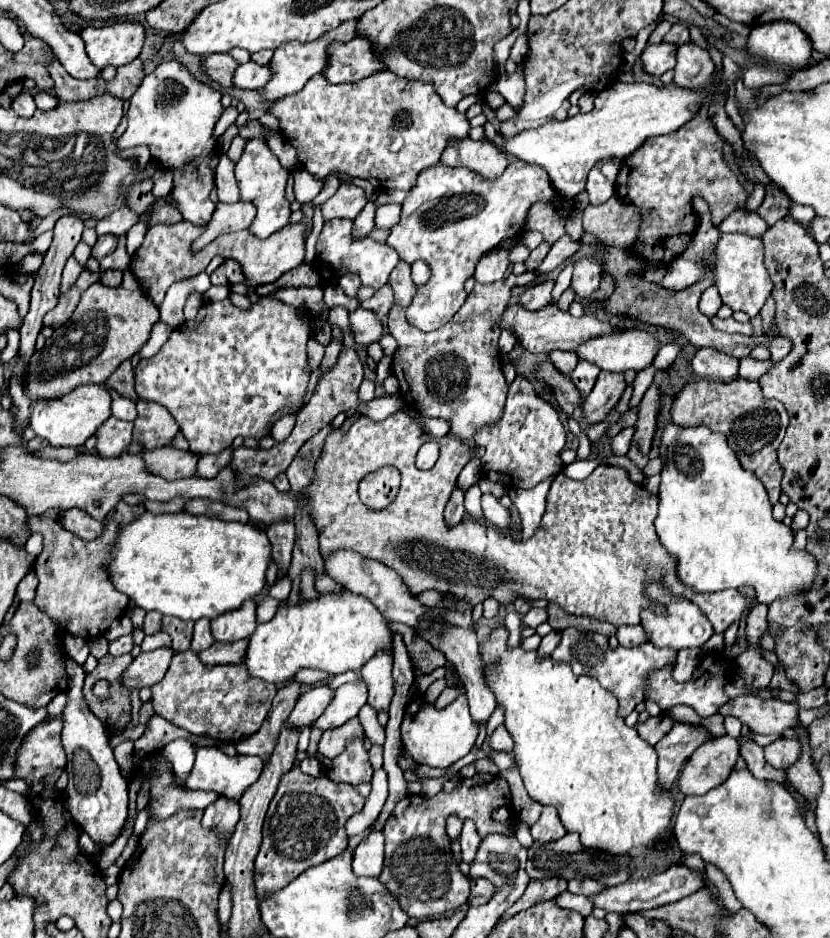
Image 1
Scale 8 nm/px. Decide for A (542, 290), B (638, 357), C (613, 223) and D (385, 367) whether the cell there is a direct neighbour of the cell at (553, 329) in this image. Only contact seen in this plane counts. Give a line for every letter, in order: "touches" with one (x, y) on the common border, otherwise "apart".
A: touches (532, 310)
B: touches (593, 338)
C: apart
D: apart

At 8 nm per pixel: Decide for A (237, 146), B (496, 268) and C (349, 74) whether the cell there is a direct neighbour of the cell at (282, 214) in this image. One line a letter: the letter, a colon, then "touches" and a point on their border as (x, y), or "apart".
A: touches (241, 152)
B: apart
C: apart

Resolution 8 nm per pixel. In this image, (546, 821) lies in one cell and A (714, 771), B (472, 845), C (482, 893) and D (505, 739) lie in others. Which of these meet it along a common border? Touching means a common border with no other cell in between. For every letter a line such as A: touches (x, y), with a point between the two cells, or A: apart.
A: apart
B: apart
C: apart
D: apart

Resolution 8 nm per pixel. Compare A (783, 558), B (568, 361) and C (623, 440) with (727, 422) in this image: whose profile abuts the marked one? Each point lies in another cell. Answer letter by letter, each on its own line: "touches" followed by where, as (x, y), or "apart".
A: touches (733, 451)
B: apart
C: apart

